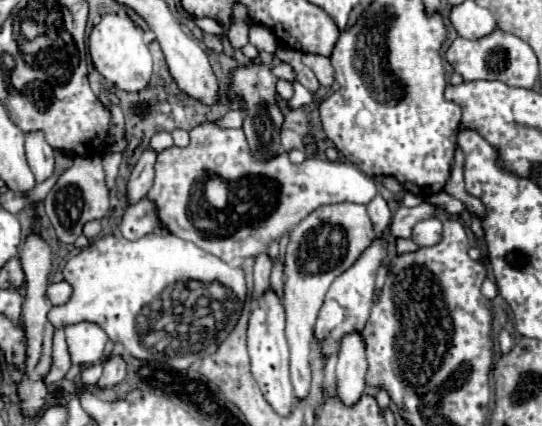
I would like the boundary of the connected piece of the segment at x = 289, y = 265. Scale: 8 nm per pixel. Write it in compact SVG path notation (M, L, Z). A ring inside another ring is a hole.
M342 202L320 206L304 218L290 234L284 262L284 308L286 308L286 338L290 346L290 378L296 398L304 398L310 388L310 338L316 316L322 308L330 284L348 270L362 250L376 238L366 206ZM310 228L310 234L308 234Z

